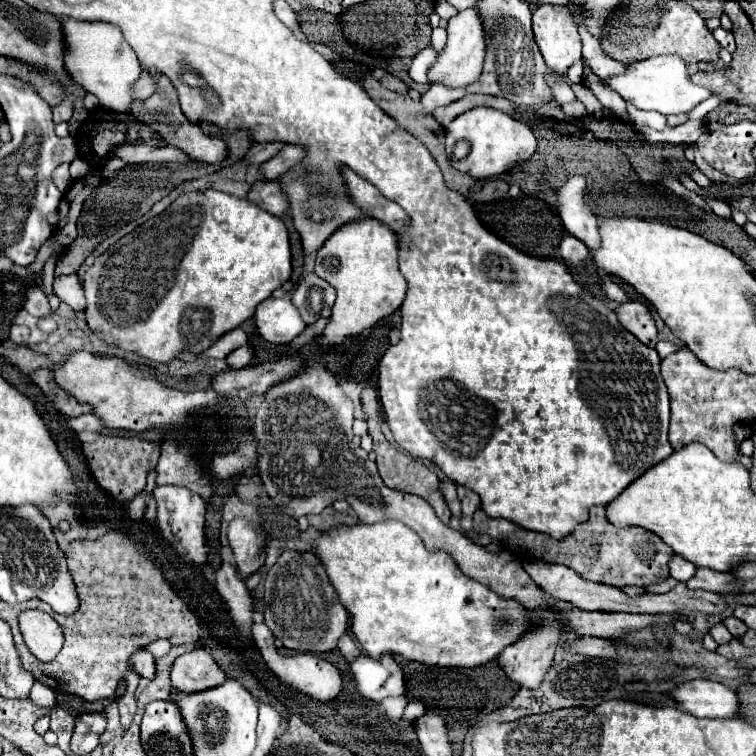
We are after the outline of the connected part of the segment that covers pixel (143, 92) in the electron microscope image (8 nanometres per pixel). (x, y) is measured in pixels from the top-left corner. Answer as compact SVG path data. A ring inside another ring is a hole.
M142 72L142 76L132 86L132 92L138 100L146 100L148 96L152 96L154 90L156 90L156 84L152 84L152 78L146 72Z

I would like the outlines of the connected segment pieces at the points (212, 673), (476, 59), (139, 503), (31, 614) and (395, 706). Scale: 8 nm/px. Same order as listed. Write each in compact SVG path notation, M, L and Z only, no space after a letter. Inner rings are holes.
M204 648L178 656L170 668L172 688L184 694L216 688L224 684L224 680L224 672Z
M468 8L458 12L458 16L450 18L448 22L448 42L444 50L438 54L436 62L428 68L428 82L430 84L444 84L448 88L462 88L470 86L480 78L482 72L482 62L486 54L486 42L484 42L484 30L482 22L478 20L476 8Z
M138 494L130 504L128 504L128 510L126 510L126 516L134 522L140 522L144 518L144 510L146 510L146 500L142 498L142 494Z
M26 610L20 614L20 622L24 642L32 654L48 662L60 652L64 642L62 628L50 614L42 610Z
M394 696L394 698L386 698L380 702L382 704L382 710L384 714L388 714L390 718L400 718L406 704L408 704L408 698L406 696Z

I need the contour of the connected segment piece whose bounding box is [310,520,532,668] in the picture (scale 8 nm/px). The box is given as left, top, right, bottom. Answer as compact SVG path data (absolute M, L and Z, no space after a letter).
M396 520L370 526L330 526L310 544L310 552L322 560L340 604L350 614L354 636L372 658L380 658L382 654L400 654L406 660L430 666L474 668L494 660L530 628L528 620L532 620L532 616L518 602L504 600L492 594L488 586L464 576L448 554L428 552L420 536Z

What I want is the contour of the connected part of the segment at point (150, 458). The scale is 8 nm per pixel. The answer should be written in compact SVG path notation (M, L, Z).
M80 432L78 440L82 444L82 452L92 478L120 504L130 502L138 492L144 490L146 476L156 468L160 458L160 444L148 442L140 436L106 436L98 432Z

